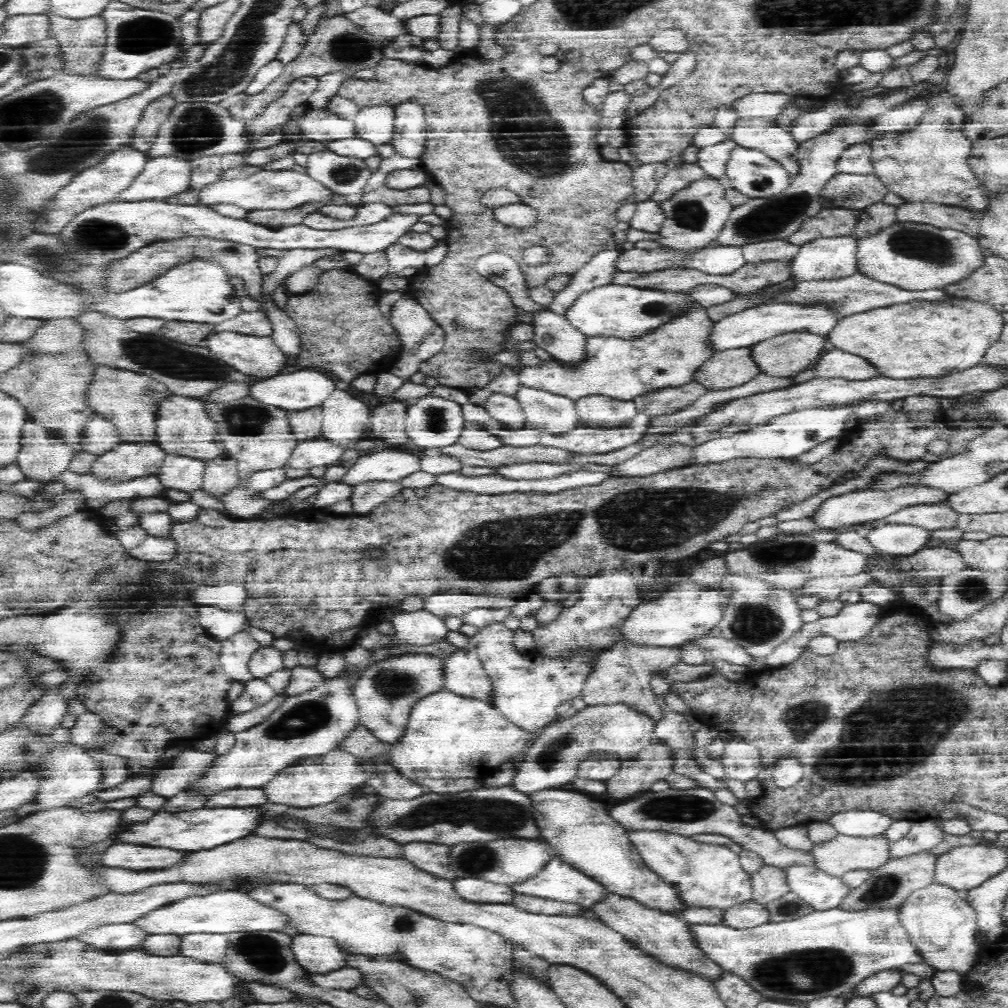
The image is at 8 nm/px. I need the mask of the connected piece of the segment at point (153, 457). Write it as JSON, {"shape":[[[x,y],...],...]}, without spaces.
{"shape":[[[126,443],[97,455],[92,462],[90,475],[98,481],[116,483],[157,475],[167,454],[152,443]]]}

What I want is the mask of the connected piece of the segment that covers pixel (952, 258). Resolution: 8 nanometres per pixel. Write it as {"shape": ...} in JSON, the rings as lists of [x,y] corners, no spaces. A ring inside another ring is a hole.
{"shape":[[[897,220],[856,241],[857,273],[903,290],[926,291],[967,278],[980,267],[985,253],[977,237],[954,228],[940,228],[916,220]]]}

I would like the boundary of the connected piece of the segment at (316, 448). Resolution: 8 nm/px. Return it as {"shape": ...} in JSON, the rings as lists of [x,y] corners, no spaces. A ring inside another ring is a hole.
{"shape":[[[322,438],[298,440],[288,458],[285,468],[307,468],[314,466],[329,467],[338,462],[344,454],[345,447],[337,447]]]}

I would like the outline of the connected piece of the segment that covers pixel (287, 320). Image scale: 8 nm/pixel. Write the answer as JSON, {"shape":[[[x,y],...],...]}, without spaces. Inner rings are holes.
{"shape":[[[262,301],[267,302],[264,306],[267,311],[266,315],[272,324],[273,334],[271,338],[275,341],[276,346],[280,347],[280,350],[284,352],[286,356],[298,356],[303,351],[304,341],[302,341],[302,337],[300,337],[300,333],[298,333],[298,328],[294,323],[294,320],[290,318],[284,311],[276,310],[275,306],[273,306],[272,301]]]}

